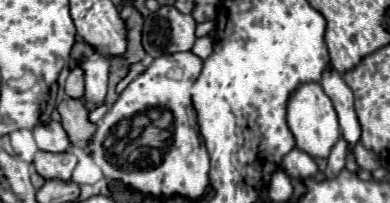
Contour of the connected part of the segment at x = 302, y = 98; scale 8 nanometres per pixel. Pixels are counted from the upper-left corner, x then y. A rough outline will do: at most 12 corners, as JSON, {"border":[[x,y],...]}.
{"border":[[319,83],[287,103],[299,151],[329,157],[341,131]]}

